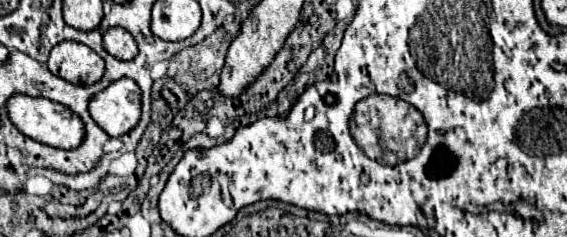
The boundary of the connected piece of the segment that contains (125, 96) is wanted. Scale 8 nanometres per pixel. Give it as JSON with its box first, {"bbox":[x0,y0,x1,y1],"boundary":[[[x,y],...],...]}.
{"bbox":[89,77,141,135],"boundary":[[[121,77],[89,99],[89,115],[109,135],[129,133],[141,115],[141,89],[133,79]]]}

